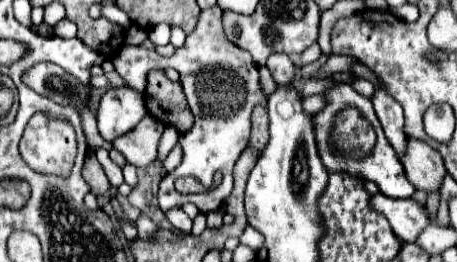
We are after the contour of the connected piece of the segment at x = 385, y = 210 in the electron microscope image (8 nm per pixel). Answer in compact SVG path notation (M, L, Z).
M374 194L370 198L370 208L390 222L392 232L400 242L414 242L418 232L430 224L426 208L416 204L412 198L390 200L382 194Z

